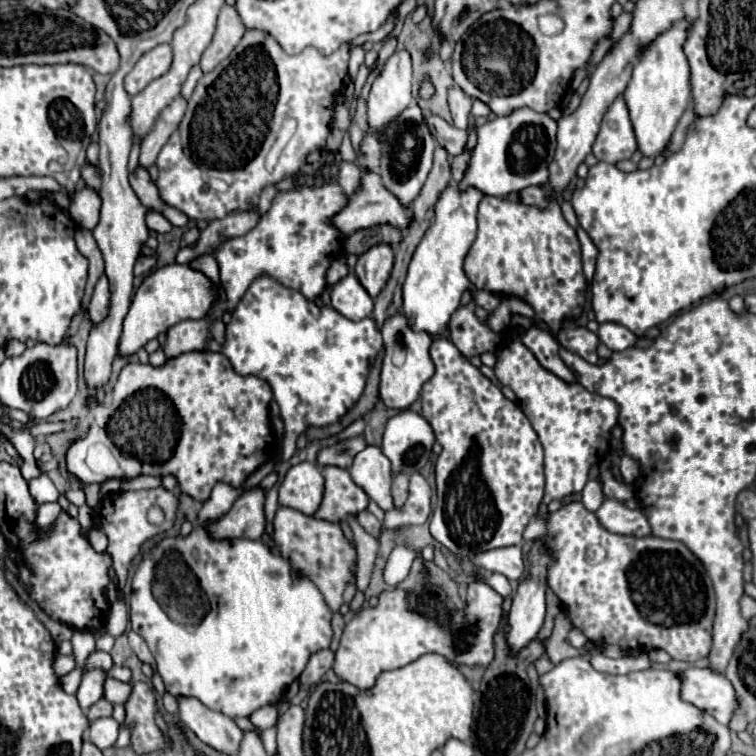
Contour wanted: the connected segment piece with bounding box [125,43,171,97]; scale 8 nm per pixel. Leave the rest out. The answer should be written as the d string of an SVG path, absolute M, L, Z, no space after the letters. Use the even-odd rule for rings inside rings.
M161 43L157 47L153 47L151 51L147 51L137 65L133 67L133 71L125 77L125 91L133 97L137 93L141 93L149 81L161 77L163 73L167 73L171 65L171 47L167 43Z

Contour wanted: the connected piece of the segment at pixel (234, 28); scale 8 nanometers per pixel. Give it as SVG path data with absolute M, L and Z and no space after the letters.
M225 5L219 11L219 21L217 21L213 41L209 43L209 47L201 55L199 65L201 65L203 73L213 71L223 59L227 59L231 55L231 51L237 47L237 43L241 41L243 33L245 33L245 27L239 21L239 15L237 15L235 7Z

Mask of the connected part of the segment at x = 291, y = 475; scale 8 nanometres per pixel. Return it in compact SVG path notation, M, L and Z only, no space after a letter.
M315 463L293 465L283 483L279 485L279 503L301 511L303 515L313 515L323 499L323 475Z

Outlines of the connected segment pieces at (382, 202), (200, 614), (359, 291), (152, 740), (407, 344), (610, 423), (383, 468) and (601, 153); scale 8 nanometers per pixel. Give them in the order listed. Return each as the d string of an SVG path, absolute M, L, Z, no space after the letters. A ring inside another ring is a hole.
M363 173L363 181L361 181L361 189L349 197L349 205L337 213L333 217L333 223L341 229L341 233L351 235L359 229L365 227L373 227L373 225L393 225L401 231L405 231L405 227L409 227L409 223L413 221L413 213L409 207L401 207L401 203L397 203L395 195L389 195L389 191L385 191L385 185L381 183L381 177L377 173Z
M195 527L191 531L191 535L187 537L165 537L163 541L159 541L153 551L141 561L141 565L137 567L135 571L135 577L133 577L133 593L131 593L131 627L135 633L139 633L145 641L147 641L147 647L151 651L151 655L155 657L155 663L157 663L157 671L163 679L163 685L165 689L173 695L173 697L195 697L199 699L205 707L209 707L211 711L219 711L219 713L225 713L227 717L235 719L235 717L249 717L253 711L257 711L259 707L265 707L265 705L275 705L285 689L295 681L299 679L299 675L303 673L309 657L321 649L327 649L331 645L331 639L333 639L333 627L331 627L331 611L323 599L323 595L317 591L315 583L305 577L305 575L295 575L293 573L293 567L289 563L289 559L285 557L277 557L273 555L261 541L249 541L249 539L231 539L231 541L211 541L209 535L201 529L201 527ZM187 565L189 571L195 575L197 583L199 583L199 593L197 589L185 589L185 577L183 577L183 567Z
M349 273L333 287L331 305L335 311L341 311L341 315L353 321L361 321L373 311L373 299L367 295L353 273Z
M131 683L131 695L125 701L125 721L121 729L131 729L131 749L141 753L153 753L167 747L167 741L157 727L155 715L159 713L155 691L149 683Z
M397 313L387 319L381 329L385 341L385 357L381 367L381 383L379 383L379 399L387 409L405 411L419 399L423 383L433 375L433 361L429 359L431 337L427 333L417 333L407 325L407 319Z
M503 335L497 351L495 375L501 385L507 385L517 395L519 407L531 421L535 433L545 451L545 495L543 503L549 505L553 499L563 499L571 493L579 493L589 479L591 467L609 453L611 429L617 423L619 407L613 399L601 397L587 391L579 383L565 383L553 373L545 371L533 353L517 339L507 339Z
M369 445L363 449L351 467L351 479L375 501L385 513L393 509L391 499L391 463L379 451L379 447Z
M617 97L601 121L601 129L593 145L593 155L597 157L597 161L615 165L619 161L631 159L635 149L637 141L629 121L627 105L623 97Z

